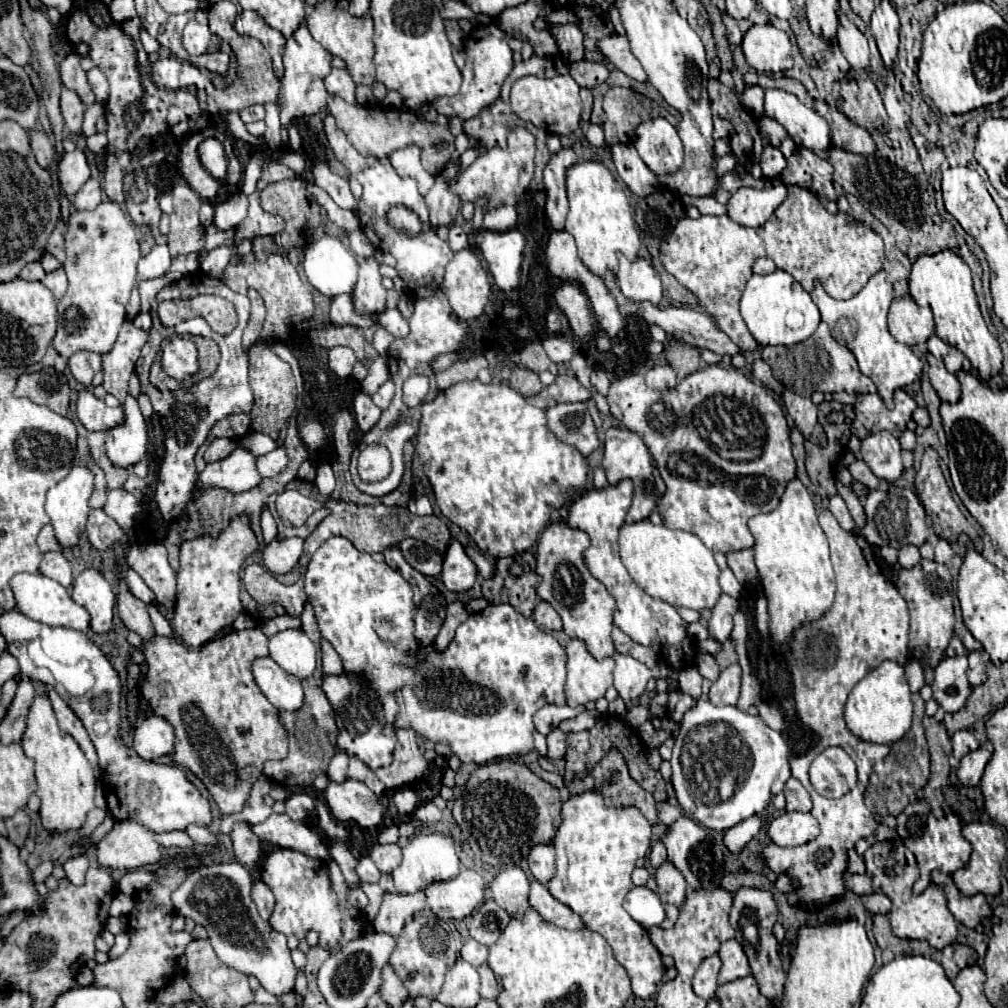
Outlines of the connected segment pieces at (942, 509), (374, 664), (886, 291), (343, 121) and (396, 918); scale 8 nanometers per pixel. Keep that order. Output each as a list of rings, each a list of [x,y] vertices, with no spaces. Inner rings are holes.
[[[931,447],[925,449],[925,455],[923,455],[923,459],[921,459],[921,467],[919,467],[917,477],[915,477],[915,489],[917,489],[917,495],[919,495],[921,503],[923,503],[923,507],[925,507],[927,517],[931,517],[933,531],[935,531],[937,537],[945,539],[945,541],[953,547],[953,551],[955,551],[957,555],[961,555],[961,557],[965,555],[965,547],[961,547],[961,545],[957,543],[957,537],[959,537],[961,533],[965,533],[965,535],[971,537],[971,541],[973,541],[973,545],[975,545],[975,549],[977,549],[979,553],[983,551],[981,537],[979,537],[979,533],[973,529],[973,525],[965,519],[965,515],[959,511],[957,503],[953,501],[953,495],[951,495],[951,491],[949,491],[949,487],[947,487],[947,483],[945,483],[945,477],[943,477],[943,473],[941,473],[941,469],[939,469],[937,451],[931,449]]]
[[[331,537],[331,539],[327,539],[317,549],[317,553],[311,557],[311,563],[307,565],[307,573],[305,573],[305,593],[307,593],[309,601],[313,603],[313,609],[315,609],[315,617],[317,617],[321,635],[335,647],[335,651],[339,653],[339,657],[343,661],[345,671],[349,675],[365,673],[369,677],[371,685],[375,687],[375,691],[379,695],[379,701],[385,707],[385,719],[387,719],[387,723],[391,723],[395,729],[399,729],[399,727],[405,727],[405,729],[411,727],[411,729],[415,729],[417,733],[421,733],[425,739],[433,741],[433,743],[439,743],[439,741],[441,743],[447,743],[453,749],[453,753],[461,759],[461,763],[485,765],[487,761],[493,761],[493,759],[515,757],[515,755],[529,753],[533,749],[533,731],[535,731],[535,725],[533,725],[531,717],[535,715],[535,711],[541,709],[547,703],[555,703],[555,705],[563,705],[565,703],[565,693],[563,693],[563,685],[565,685],[565,661],[567,661],[565,649],[557,643],[557,639],[551,633],[539,629],[533,619],[525,619],[523,615],[519,615],[507,603],[489,605],[483,611],[473,613],[465,623],[459,625],[455,639],[451,641],[451,645],[443,653],[437,653],[433,645],[421,649],[421,647],[417,647],[417,641],[413,637],[413,631],[415,631],[413,629],[415,607],[413,607],[413,601],[411,601],[413,593],[411,593],[409,583],[397,571],[393,571],[387,563],[377,563],[369,553],[359,551],[349,539],[343,539],[343,537]]]
[[[879,271],[869,279],[869,283],[851,299],[837,301],[825,293],[825,289],[815,283],[815,289],[811,291],[811,299],[815,299],[815,305],[821,311],[821,319],[829,325],[831,335],[837,341],[845,341],[845,345],[853,351],[859,369],[863,375],[867,375],[875,385],[885,401],[885,405],[893,407],[893,391],[899,387],[905,387],[921,377],[923,363],[921,359],[911,351],[911,347],[899,343],[893,339],[893,335],[887,329],[887,313],[893,301],[893,285],[887,281],[887,273]]]
[[[329,95],[327,99],[327,107],[329,113],[335,117],[337,125],[343,129],[343,133],[347,135],[347,139],[355,145],[355,149],[361,155],[375,155],[377,159],[389,157],[391,151],[399,149],[399,147],[407,147],[407,145],[419,145],[425,151],[425,169],[431,175],[439,175],[445,165],[451,159],[453,153],[453,135],[447,127],[441,127],[437,123],[423,123],[415,113],[405,111],[405,109],[373,109],[373,107],[359,107],[359,105],[349,105],[343,99]],[[439,139],[447,139],[449,141],[449,149],[447,151],[437,151],[435,143]]]
[[[385,891],[381,909],[373,921],[375,931],[389,933],[397,937],[405,925],[405,921],[415,913],[425,909],[423,905],[423,891],[407,895],[407,893],[389,893]]]

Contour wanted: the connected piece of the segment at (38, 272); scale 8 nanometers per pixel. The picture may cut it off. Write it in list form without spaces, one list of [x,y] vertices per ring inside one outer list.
[[[35,261],[35,263],[27,263],[27,265],[21,269],[19,277],[25,279],[25,281],[43,281],[43,279],[45,279],[45,271],[43,271],[41,263]]]

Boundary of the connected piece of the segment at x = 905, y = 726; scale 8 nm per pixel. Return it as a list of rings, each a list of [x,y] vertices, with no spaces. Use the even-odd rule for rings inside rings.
[[[883,661],[877,669],[869,671],[849,693],[845,705],[845,723],[847,727],[863,741],[871,743],[893,743],[899,741],[911,727],[913,703],[903,667],[893,661]]]

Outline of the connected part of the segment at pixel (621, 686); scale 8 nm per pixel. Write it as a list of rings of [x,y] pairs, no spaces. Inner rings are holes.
[[[615,653],[613,659],[615,659],[613,685],[619,691],[619,695],[625,699],[625,703],[639,699],[645,693],[649,679],[659,679],[663,676],[663,669],[659,665],[649,669],[637,659],[621,653]]]

